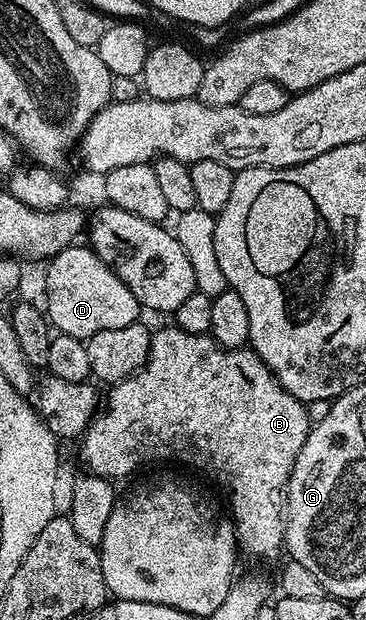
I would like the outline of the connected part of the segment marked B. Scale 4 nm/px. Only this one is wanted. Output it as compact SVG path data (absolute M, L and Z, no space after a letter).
M175 325L161 327L158 331L152 332L149 341L149 356L147 361L135 372L119 383L114 383L108 388L109 408L102 410L94 418L93 422L81 436L79 446L81 446L81 459L85 462L84 470L91 475L102 475L104 479L118 481L124 475L129 475L132 471L140 469L144 463L165 463L168 459L174 459L177 463L186 463L189 467L198 467L201 471L206 471L213 479L218 479L223 486L229 490L229 507L234 527L237 528L237 542L240 550L249 555L254 555L257 559L273 559L277 554L282 554L285 545L285 487L289 484L291 469L295 465L295 457L299 457L299 449L303 449L303 441L307 441L311 418L307 412L306 404L300 403L279 381L273 373L263 365L263 361L252 349L245 347L220 347L212 335L196 335L187 333Z

